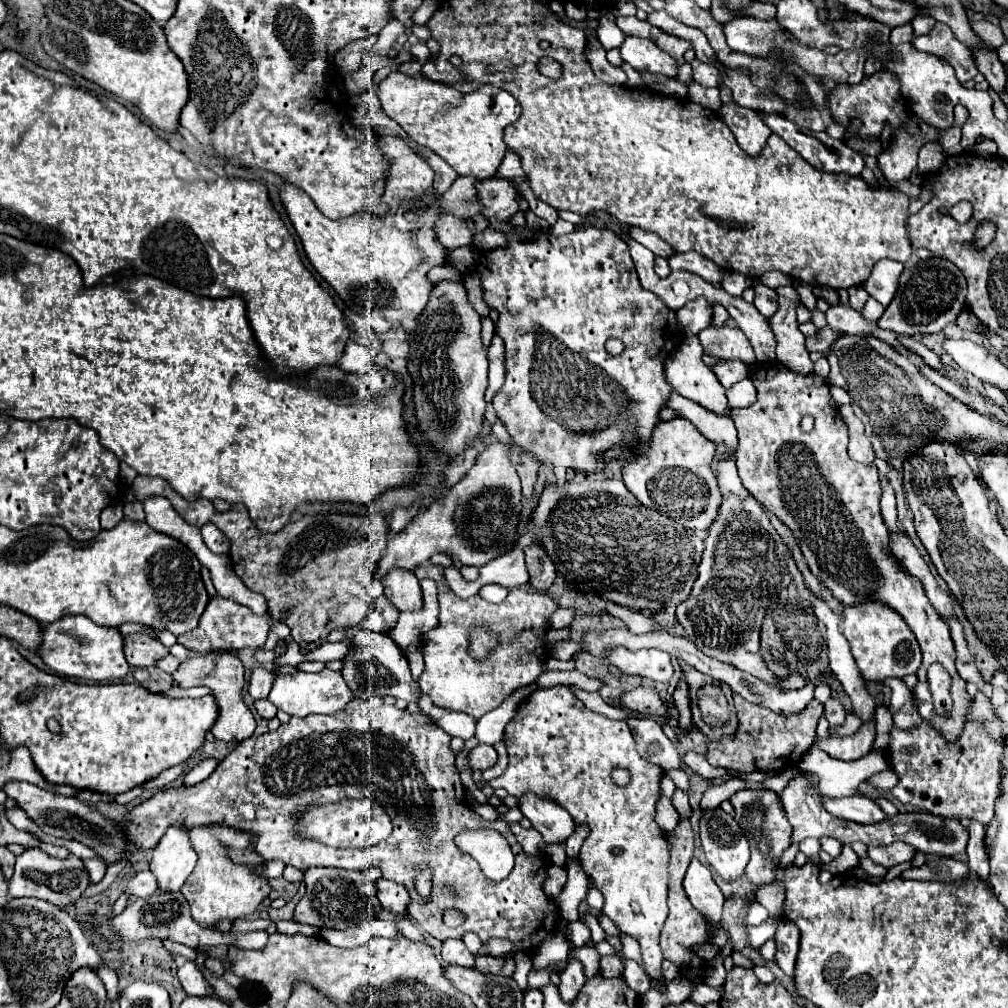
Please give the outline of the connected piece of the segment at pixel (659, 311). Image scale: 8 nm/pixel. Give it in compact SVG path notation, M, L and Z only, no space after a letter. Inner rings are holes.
M585 228L585 230L573 230L571 234L565 234L565 236L551 236L551 239L549 231L542 231L535 237L535 242L512 242L517 242L517 240L511 240L511 244L504 249L493 248L493 250L485 252L485 258L481 254L481 258L477 262L477 272L481 274L481 280L483 280L485 302L489 304L489 308L499 310L499 322L497 322L495 334L501 336L505 342L505 384L493 396L491 404L497 412L497 418L503 422L509 436L513 438L515 446L519 450L531 454L541 464L573 468L577 474L581 474L585 478L605 476L605 470L611 464L623 466L623 462L607 460L603 456L603 452L607 452L615 446L627 446L627 448L635 450L631 458L641 456L649 448L649 438L653 436L653 426L657 426L657 422L661 422L659 412L661 412L661 408L665 408L665 404L673 392L673 388L669 388L669 382L665 382L665 358L675 350L675 346L679 346L683 342L683 332L679 330L677 316L673 310L669 310L669 306L665 306L665 302L661 302L661 298L657 298L657 294L641 288L633 260L629 256L629 246L625 246L625 242L619 240L609 230ZM609 338L623 340L623 344L627 346L627 352L619 354L617 358L611 356L605 350L605 342ZM635 442L641 442L643 448L637 448Z

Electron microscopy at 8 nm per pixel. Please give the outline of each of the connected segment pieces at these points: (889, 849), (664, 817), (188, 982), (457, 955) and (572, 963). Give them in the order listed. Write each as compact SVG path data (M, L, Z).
M893 842L889 846L869 846L867 848L867 856L875 864L885 866L885 868L891 868L901 862L909 862L913 858L913 854L915 854L915 848L905 842Z
M661 796L656 804L655 822L661 826L665 833L673 831L673 826L679 822L677 810L673 808L671 798Z
M193 960L185 962L179 968L179 982L183 984L183 988L189 996L213 996L215 994L215 988L211 984L207 984L207 980L203 978L203 974L199 972L199 968Z
M461 938L445 940L443 948L441 948L441 956L447 964L457 964L457 966L473 966L475 964L475 956L467 950L467 946L463 944Z
M571 954L565 970L561 972L561 982L559 982L559 992L561 992L561 998L565 1002L573 1002L577 992L581 990L581 986L585 984L585 972L583 972L583 964Z

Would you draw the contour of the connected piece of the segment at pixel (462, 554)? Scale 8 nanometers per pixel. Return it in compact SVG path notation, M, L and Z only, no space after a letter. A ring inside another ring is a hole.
M493 442L485 448L485 452L475 460L473 468L455 484L449 488L449 492L435 500L423 514L417 514L405 530L399 534L393 534L387 542L387 550L377 566L377 576L383 576L393 566L401 568L415 568L427 558L431 558L437 552L449 554L453 560L459 560L465 566L485 566L487 562L501 556L505 550L511 550L515 542L519 540L519 522L521 522L521 508L523 508L523 496L521 496L521 480L515 472L515 468L509 462L509 452L501 442Z

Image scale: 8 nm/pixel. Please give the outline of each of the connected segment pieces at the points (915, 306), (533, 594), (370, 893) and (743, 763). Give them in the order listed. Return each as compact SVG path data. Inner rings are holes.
M933 256L925 262L919 262L915 266L907 266L899 278L899 288L893 298L893 302L885 308L885 314L877 320L877 328L887 328L897 332L899 336L913 336L913 334L933 334L941 332L947 324L955 322L955 318L961 312L961 306L965 304L967 294L967 282L953 266L953 262Z
M419 566L415 568L419 580L431 578L439 586L439 624L421 634L421 650L425 658L425 670L419 678L419 688L433 700L435 706L465 712L479 720L489 710L497 708L513 690L535 682L545 672L547 646L545 634L551 628L551 614L559 608L557 600L547 592L537 592L529 586L519 586L509 592L501 604L491 604L479 594L471 598L459 598L449 590L445 582L443 566ZM479 622L487 622L497 634L499 645L493 654L479 662L467 654L467 630Z
M309 868L303 874L305 880L305 896L295 906L293 920L299 924L309 924L317 928L331 930L347 930L359 926L365 920L375 918L383 906L377 900L377 886L367 882L363 872L341 870L341 868Z
M733 694L735 698L735 710L737 710L737 734L733 738L719 738L719 742L711 742L691 726L689 736L693 744L707 744L707 762L711 766L723 766L727 770L737 770L741 774L751 772L779 772L779 770L791 770L797 768L801 756L813 746L815 742L815 728L823 714L823 704L817 700L811 700L803 712L799 714L775 714L763 706L745 702L739 694Z

